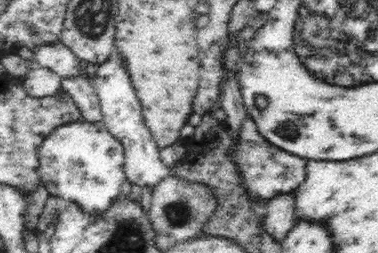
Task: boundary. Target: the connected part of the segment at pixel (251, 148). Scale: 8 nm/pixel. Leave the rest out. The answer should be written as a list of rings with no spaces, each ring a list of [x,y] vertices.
[[[249,116],[243,121],[240,131],[238,132],[238,141],[229,144],[230,159],[236,164],[238,174],[242,177],[242,185],[248,195],[248,198],[256,198],[256,200],[269,201],[275,198],[277,194],[285,194],[285,192],[294,191],[304,180],[306,175],[306,159],[296,157],[289,152],[271,144],[266,138],[259,134],[255,121]]]

